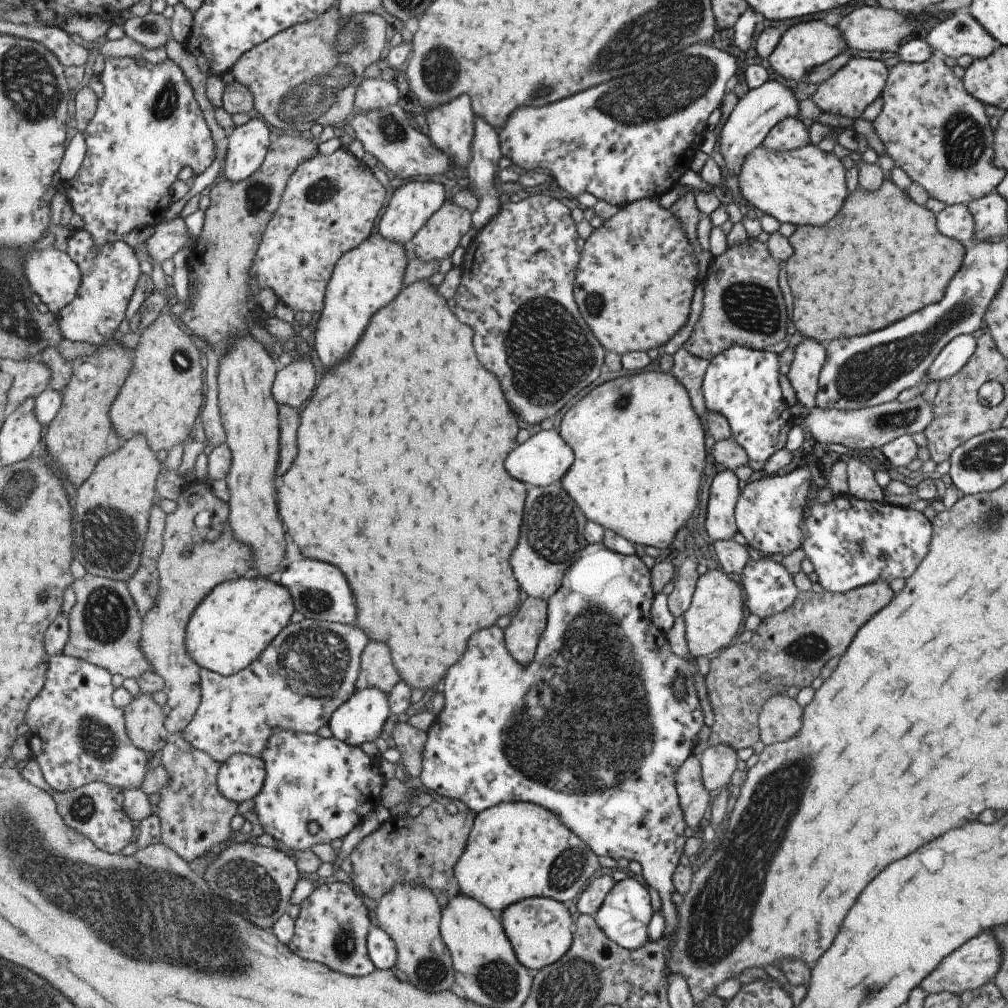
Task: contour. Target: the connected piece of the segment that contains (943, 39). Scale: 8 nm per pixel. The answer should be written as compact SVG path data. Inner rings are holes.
M957 9L944 21L933 25L929 30L922 34L923 40L932 48L933 53L940 56L971 57L972 59L984 59L991 52L998 49L1001 44L997 42L968 12L967 10Z

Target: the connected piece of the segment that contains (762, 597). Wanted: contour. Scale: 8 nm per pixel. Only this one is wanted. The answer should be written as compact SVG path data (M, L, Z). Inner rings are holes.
M749 558L741 574L744 606L761 619L785 610L797 596L792 577L769 558L756 562Z

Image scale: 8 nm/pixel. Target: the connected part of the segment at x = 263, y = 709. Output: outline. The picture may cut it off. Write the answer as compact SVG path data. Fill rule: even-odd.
M307 618L300 623L291 623L251 667L228 677L209 669L201 671L200 707L181 734L190 745L209 753L220 764L237 753L261 757L268 748L268 741L281 730L317 735L323 727L329 726L336 710L357 691L357 679L362 671L361 656L367 644L369 638L357 626Z

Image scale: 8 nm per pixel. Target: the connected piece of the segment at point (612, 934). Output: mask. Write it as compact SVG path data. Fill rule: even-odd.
M626 877L615 883L605 895L602 905L593 915L596 925L615 944L624 949L636 949L647 940L647 924L651 916L649 894L643 884L633 878Z

